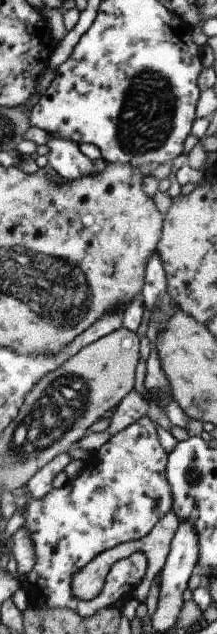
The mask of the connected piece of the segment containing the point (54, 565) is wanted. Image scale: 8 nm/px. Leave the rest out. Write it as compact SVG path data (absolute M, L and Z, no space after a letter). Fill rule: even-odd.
M150 416L140 417L134 424L114 435L106 446L86 460L87 466L80 478L70 480L63 487L56 487L48 496L39 499L28 496L20 504L25 514L24 526L31 532L33 546L36 550L36 566L26 576L25 586L28 590L34 587L44 594L46 607L71 608L83 617L90 618L104 611L105 608L118 607L120 601L133 596L134 590L142 584L148 574L148 556L142 551L131 557L118 561L112 569L106 588L93 601L85 601L74 594L73 582L75 574L88 567L98 555L110 551L122 543L144 540L161 520L174 509L173 484L169 479L169 453L160 442L158 426Z

